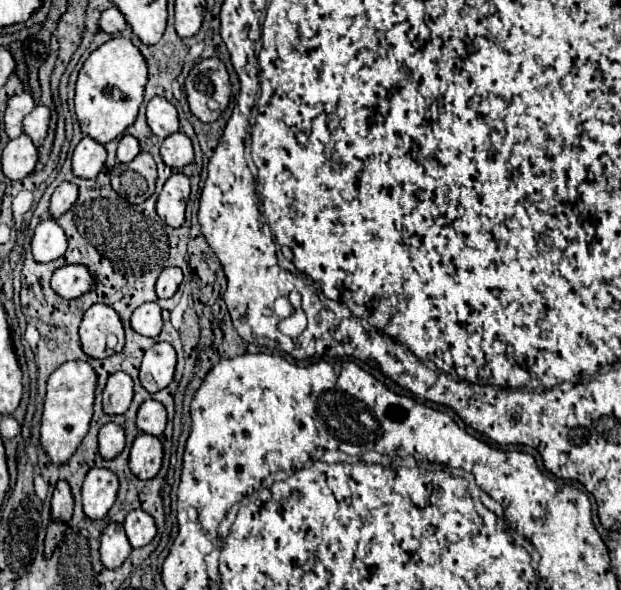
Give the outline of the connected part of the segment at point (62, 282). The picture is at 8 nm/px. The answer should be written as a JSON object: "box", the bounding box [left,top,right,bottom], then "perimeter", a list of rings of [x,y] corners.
{"box":[50,264,94,298],"perimeter":[[[70,264],[54,272],[54,276],[50,278],[50,286],[62,298],[78,298],[94,288],[94,280],[86,266]]]}

